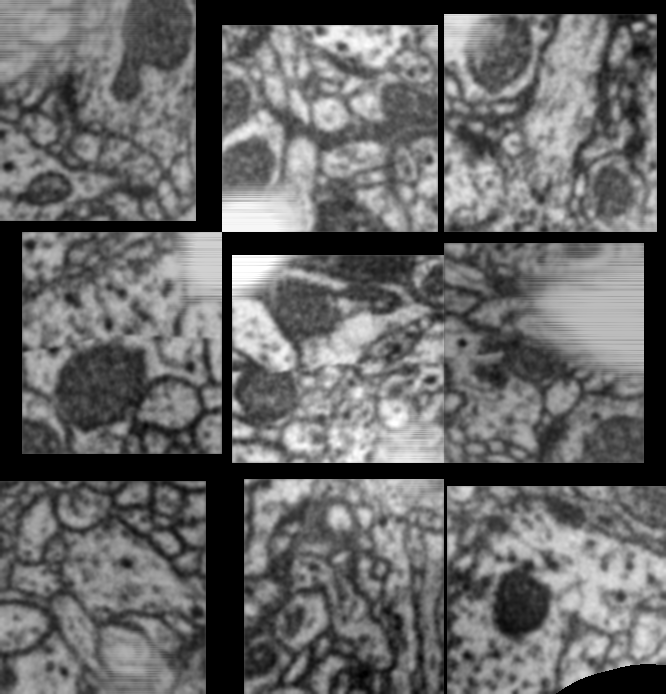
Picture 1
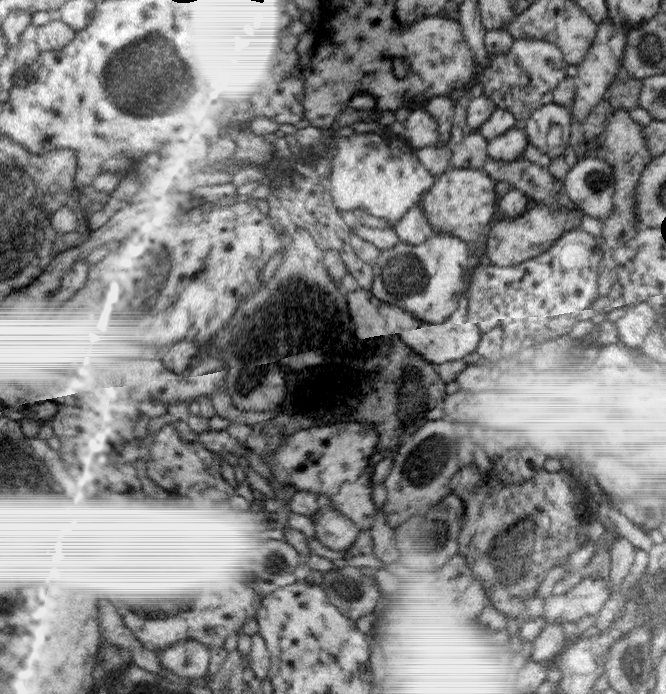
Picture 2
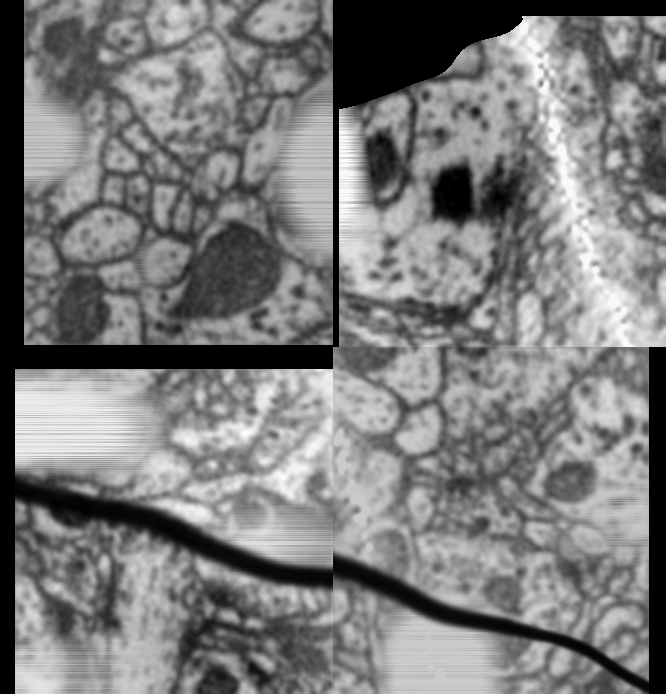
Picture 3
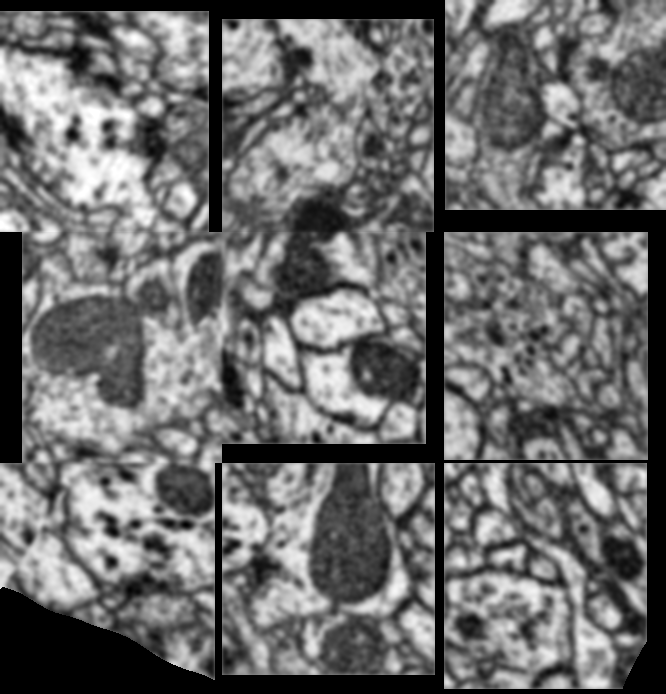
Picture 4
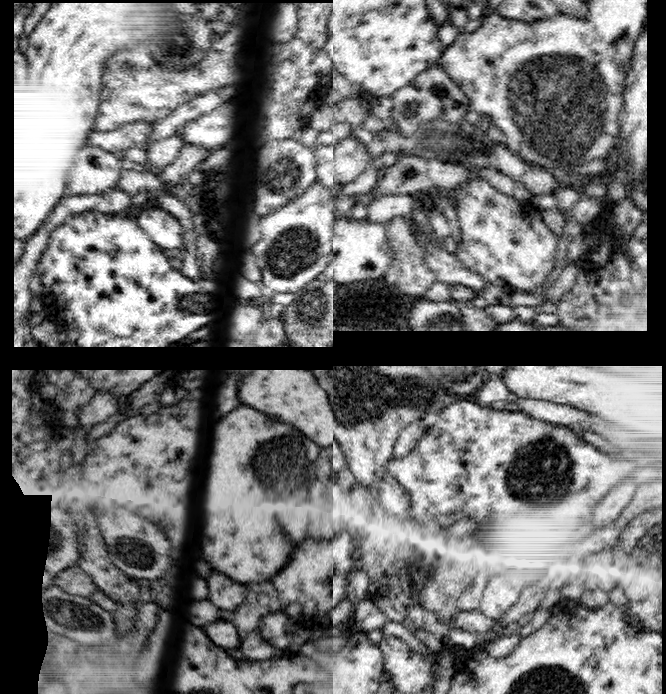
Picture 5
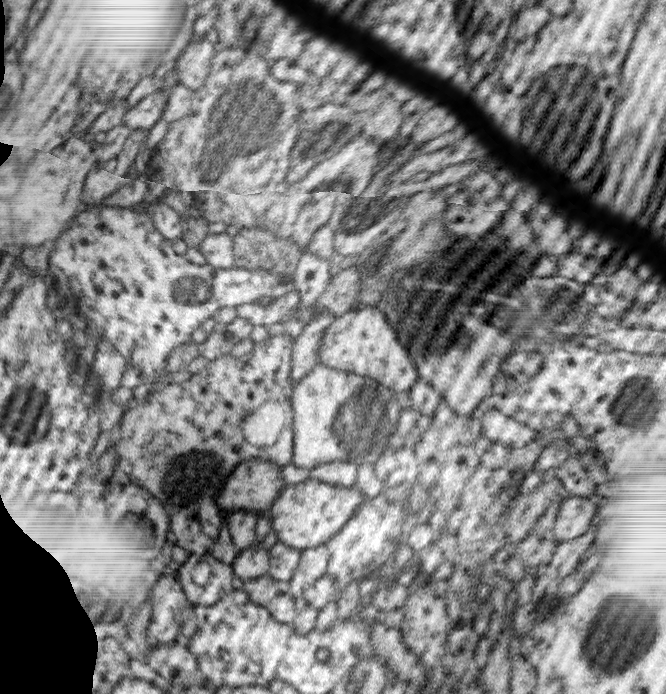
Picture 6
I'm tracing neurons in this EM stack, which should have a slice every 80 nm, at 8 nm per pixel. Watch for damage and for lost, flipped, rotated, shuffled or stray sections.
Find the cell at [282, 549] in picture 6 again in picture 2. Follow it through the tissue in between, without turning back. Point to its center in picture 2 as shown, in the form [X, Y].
[473, 150]

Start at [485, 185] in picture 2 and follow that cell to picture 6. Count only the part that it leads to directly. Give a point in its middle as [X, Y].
[304, 514]

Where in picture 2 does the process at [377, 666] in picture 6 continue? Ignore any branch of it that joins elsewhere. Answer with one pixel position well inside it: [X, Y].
[416, 1]

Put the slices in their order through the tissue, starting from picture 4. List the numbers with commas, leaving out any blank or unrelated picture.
4, 3, 1, 6, 5, 2

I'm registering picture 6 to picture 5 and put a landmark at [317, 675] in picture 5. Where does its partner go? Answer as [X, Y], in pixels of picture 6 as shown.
[369, 629]

